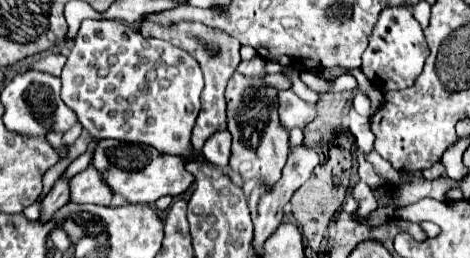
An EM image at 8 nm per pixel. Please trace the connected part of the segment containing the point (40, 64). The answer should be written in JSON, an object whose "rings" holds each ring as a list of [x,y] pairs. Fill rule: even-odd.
{"rings":[[[47,55],[43,59],[37,59],[29,65],[29,69],[35,69],[35,71],[45,71],[45,73],[51,73],[55,77],[61,75],[61,69],[65,65],[65,57],[63,55]]]}

